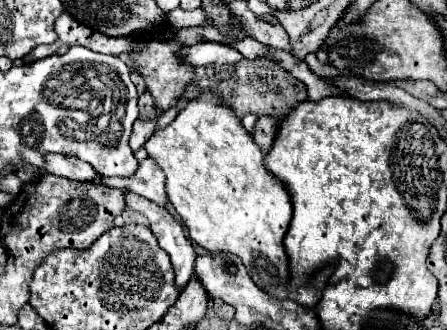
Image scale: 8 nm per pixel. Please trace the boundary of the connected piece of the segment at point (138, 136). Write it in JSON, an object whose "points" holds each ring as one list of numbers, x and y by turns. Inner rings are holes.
{"points":[[155,108,155,120,149,120,149,122,135,122,135,126,133,126,133,134,131,134,131,148,133,150,137,150,139,146,143,146,151,136,153,136,153,132,155,132,155,122,157,122,157,118,163,114,159,108]]}

